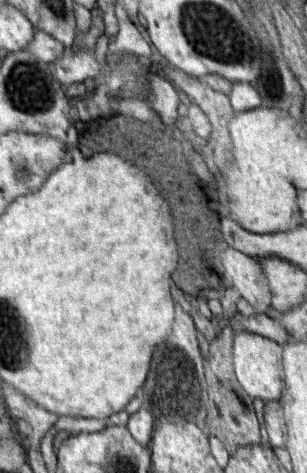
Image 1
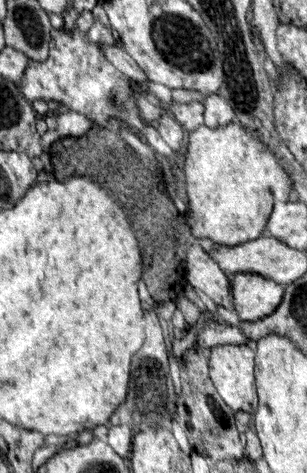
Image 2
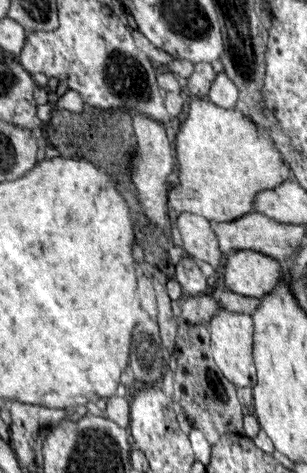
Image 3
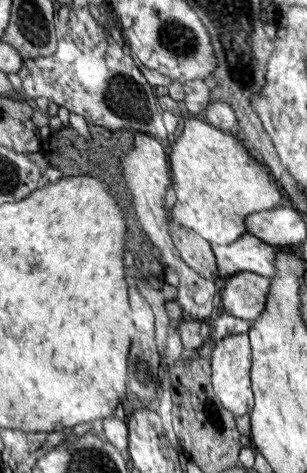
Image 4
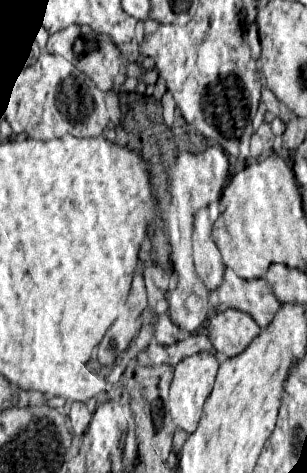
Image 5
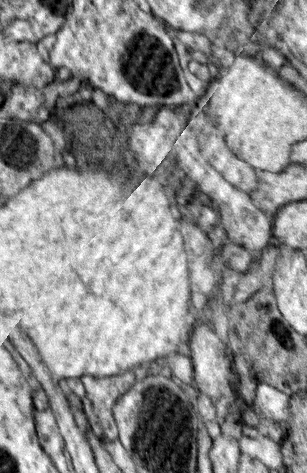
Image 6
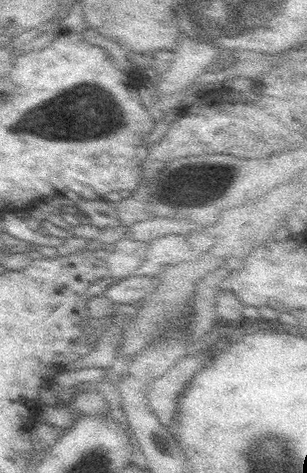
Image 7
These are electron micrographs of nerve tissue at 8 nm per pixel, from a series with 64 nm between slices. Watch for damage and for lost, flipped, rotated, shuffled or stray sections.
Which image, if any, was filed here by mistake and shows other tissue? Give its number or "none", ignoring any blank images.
7

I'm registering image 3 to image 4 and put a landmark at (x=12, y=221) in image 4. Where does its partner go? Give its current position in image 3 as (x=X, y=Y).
(x=8, y=199)

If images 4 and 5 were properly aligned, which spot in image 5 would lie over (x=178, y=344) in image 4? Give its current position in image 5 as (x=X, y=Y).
(x=155, y=340)

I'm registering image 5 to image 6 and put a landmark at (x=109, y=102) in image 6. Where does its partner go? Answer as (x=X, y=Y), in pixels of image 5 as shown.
(x=172, y=110)

